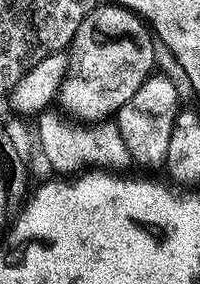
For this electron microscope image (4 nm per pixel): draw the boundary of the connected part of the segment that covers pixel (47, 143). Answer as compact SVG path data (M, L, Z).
M47 110L37 113L36 148L42 156L55 168L58 174L78 174L83 170L126 170L132 161L128 154L128 146L120 134L117 123L105 118L97 122L83 122L71 118L65 111Z

